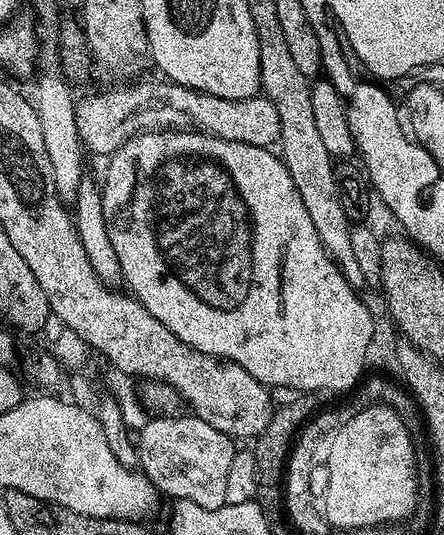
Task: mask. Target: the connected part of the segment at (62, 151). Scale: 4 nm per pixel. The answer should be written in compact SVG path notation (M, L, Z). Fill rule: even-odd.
M39 71L36 76L38 85L34 88L32 103L38 111L40 130L44 134L44 146L48 150L48 162L52 162L52 179L56 182L58 196L62 203L73 205L76 194L80 190L80 182L84 179L82 172L82 156L84 149L82 139L76 130L76 96L70 93L66 80L58 72Z

